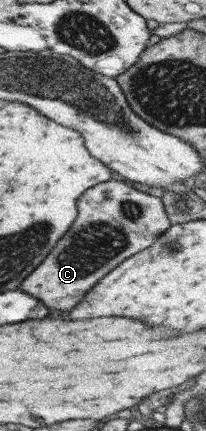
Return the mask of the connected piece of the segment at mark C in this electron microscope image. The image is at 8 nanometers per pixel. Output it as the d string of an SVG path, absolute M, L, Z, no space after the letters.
M109 180L87 189L77 203L77 211L79 215L67 235L19 287L59 311L73 309L107 272L123 259L154 245L172 225L159 197L137 191L126 181Z

